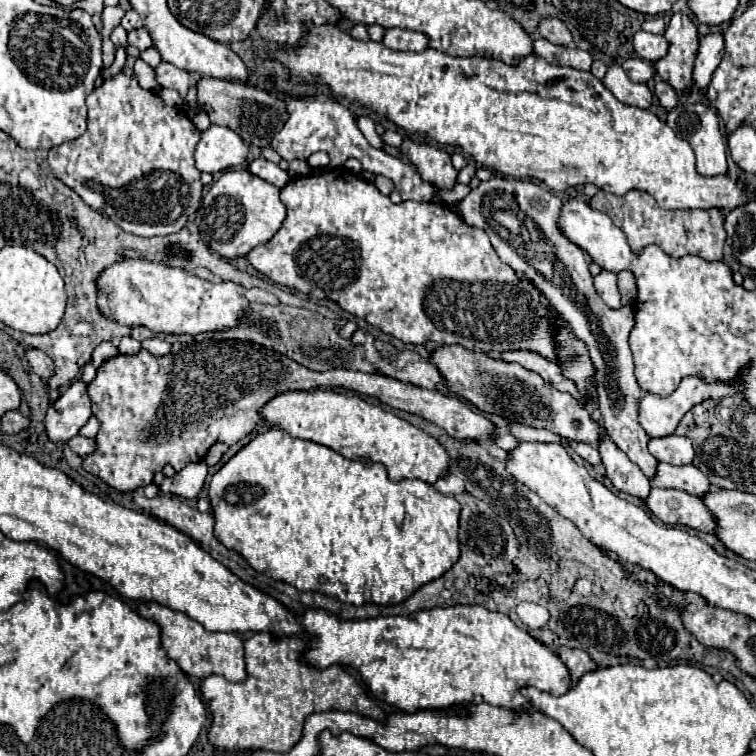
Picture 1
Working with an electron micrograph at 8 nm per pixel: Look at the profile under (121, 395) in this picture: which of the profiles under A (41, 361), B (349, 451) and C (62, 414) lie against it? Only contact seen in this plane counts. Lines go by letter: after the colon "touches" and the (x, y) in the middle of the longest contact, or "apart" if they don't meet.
A: apart
B: touches (288, 391)
C: touches (90, 399)

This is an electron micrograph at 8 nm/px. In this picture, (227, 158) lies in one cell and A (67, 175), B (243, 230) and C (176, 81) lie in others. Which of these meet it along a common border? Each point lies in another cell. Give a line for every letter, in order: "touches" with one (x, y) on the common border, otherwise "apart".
A: touches (193, 153)
B: touches (227, 170)
C: apart

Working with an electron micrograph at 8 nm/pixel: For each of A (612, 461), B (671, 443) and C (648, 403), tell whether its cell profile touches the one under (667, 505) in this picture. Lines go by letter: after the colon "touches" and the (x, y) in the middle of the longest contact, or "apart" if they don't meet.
A: touches (648, 495)
B: apart
C: apart

